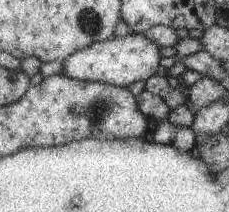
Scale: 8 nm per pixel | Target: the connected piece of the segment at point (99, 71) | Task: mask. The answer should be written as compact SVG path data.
M144 34L114 36L109 40L97 41L65 58L62 61L62 74L77 80L128 88L136 80L146 81L149 77L154 77L154 74L162 73L162 61L166 61L166 53L162 53L162 48Z

